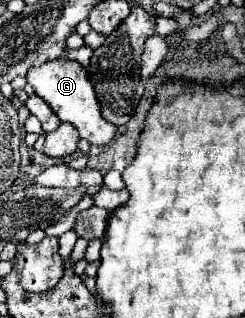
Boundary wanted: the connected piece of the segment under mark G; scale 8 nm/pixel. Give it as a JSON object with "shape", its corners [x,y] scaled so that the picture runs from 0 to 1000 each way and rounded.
{"shape":[[[245,179],[220,192],[188,192],[171,204],[131,204],[106,248],[139,274],[147,299],[163,299],[253,381],[302,393],[318,406],[327,431],[343,431],[359,450],[433,456],[465,431],[473,399],[416,368],[408,330],[392,318],[384,280],[359,248],[359,223],[318,192]]]}

